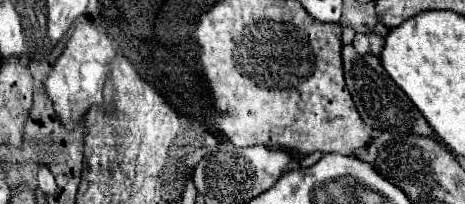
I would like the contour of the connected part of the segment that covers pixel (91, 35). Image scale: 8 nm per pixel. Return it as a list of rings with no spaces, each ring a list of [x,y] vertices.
[[[76,24],[76,30],[72,38],[68,40],[62,56],[56,60],[54,70],[50,72],[46,80],[46,94],[54,104],[54,110],[58,114],[58,120],[66,130],[74,130],[78,122],[84,120],[86,112],[92,106],[102,106],[104,104],[104,84],[110,76],[110,62],[116,56],[116,50],[112,46],[112,40],[98,32],[90,24]]]

